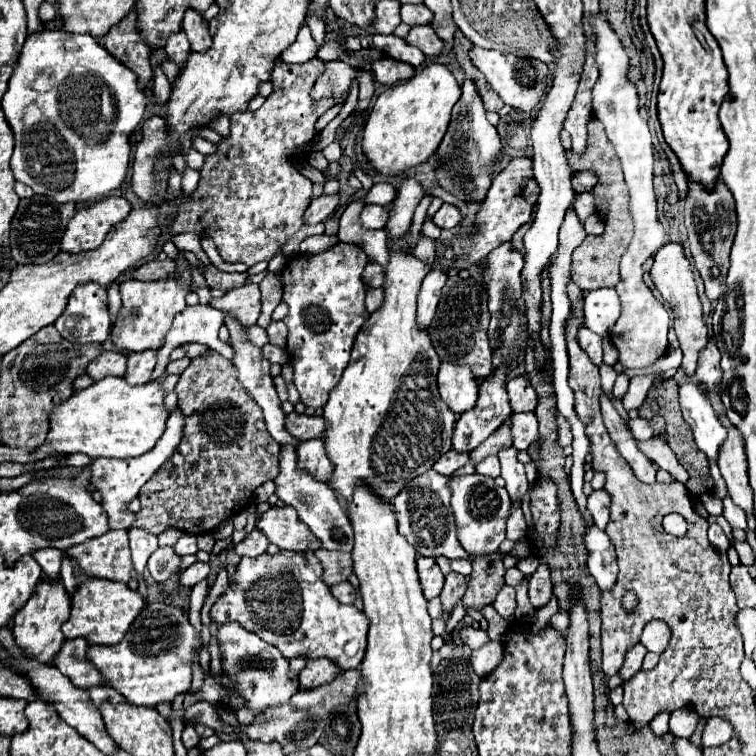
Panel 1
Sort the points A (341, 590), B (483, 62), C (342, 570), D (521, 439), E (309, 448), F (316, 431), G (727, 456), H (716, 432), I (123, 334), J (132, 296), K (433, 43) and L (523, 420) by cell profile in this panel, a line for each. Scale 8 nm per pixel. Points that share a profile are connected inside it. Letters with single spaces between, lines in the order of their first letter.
A
B
C
D L
E
F
G
H
I J
K

